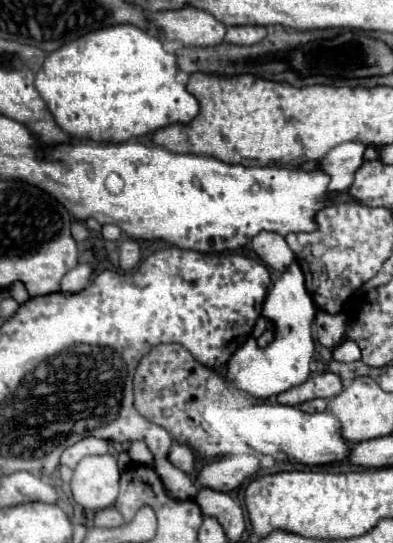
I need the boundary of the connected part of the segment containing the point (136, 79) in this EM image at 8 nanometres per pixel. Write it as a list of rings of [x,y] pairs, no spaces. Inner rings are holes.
[[[112,25],[52,51],[34,87],[68,135],[116,143],[172,123],[190,123],[198,115],[196,97],[176,81],[176,75],[176,55],[168,53],[156,35],[136,25]]]

